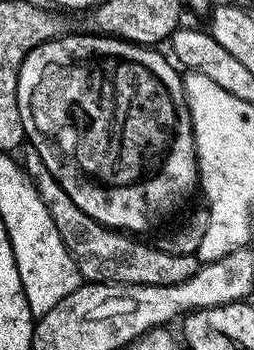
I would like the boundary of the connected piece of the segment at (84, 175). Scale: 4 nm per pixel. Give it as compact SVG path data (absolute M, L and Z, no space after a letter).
M64 34L57 40L50 40L37 46L27 55L17 78L17 106L21 110L23 135L26 143L37 150L49 174L53 174L53 178L61 182L61 190L65 190L65 194L69 194L71 201L81 210L85 210L89 218L124 234L141 234L137 232L149 231L154 224L161 223L170 212L177 211L186 202L187 195L193 190L196 191L197 188L199 164L195 160L195 139L191 129L191 115L183 97L183 77L180 69L154 47L133 44L130 40L119 39L118 36L90 35Z

